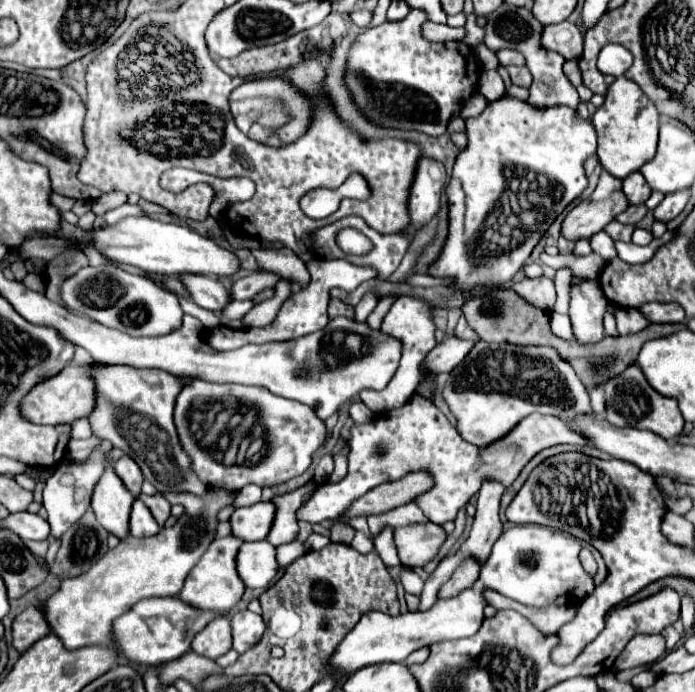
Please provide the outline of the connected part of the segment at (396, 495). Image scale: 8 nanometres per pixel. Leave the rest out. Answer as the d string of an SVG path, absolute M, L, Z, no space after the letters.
M425 471L409 473L399 481L383 483L371 491L367 491L359 499L355 499L343 513L343 519L351 521L361 515L367 517L367 515L387 513L399 505L413 501L417 495L421 495L427 489L431 489L431 477Z

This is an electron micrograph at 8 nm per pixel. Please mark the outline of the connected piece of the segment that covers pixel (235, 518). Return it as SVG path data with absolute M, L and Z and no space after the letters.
M271 501L235 509L235 513L229 519L231 535L239 537L241 541L265 539L273 523L273 513L275 513L275 507Z

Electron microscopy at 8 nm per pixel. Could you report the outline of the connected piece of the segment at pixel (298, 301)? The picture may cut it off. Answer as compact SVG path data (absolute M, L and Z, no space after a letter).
M311 259L307 263L307 271L311 273L311 281L309 287L305 287L301 293L291 295L279 309L279 315L275 317L273 323L265 325L265 327L251 327L251 329L229 329L229 327L215 327L211 331L207 331L209 335L205 337L205 341L217 349L217 351L231 351L231 349L239 349L243 345L249 343L267 343L267 341L289 341L289 339L299 339L307 333L319 331L327 325L329 317L327 317L327 295L331 291L331 287L343 287L343 289L353 289L363 281L369 281L375 277L375 271L371 271L371 267L355 267L351 263L347 263L345 259L335 259L335 261L327 261L327 259Z

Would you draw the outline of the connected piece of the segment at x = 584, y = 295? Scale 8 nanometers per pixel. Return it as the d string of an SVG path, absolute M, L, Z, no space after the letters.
M583 279L571 287L571 309L569 317L573 333L579 343L597 343L603 339L603 313L607 299L595 279Z

